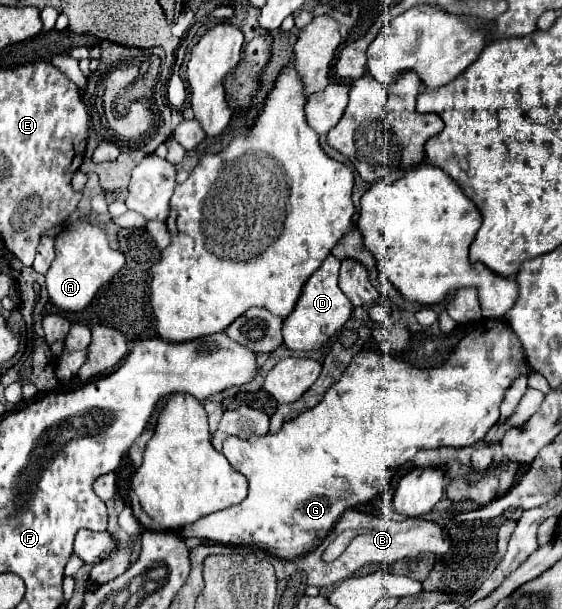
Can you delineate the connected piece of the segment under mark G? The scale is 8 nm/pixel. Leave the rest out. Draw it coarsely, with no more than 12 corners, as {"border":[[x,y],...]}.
{"border":[[506,318],[448,364],[362,350],[248,496],[176,530],[294,560],[418,450],[478,444],[532,372]]}

